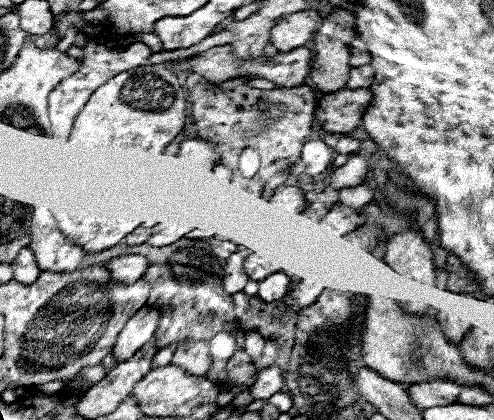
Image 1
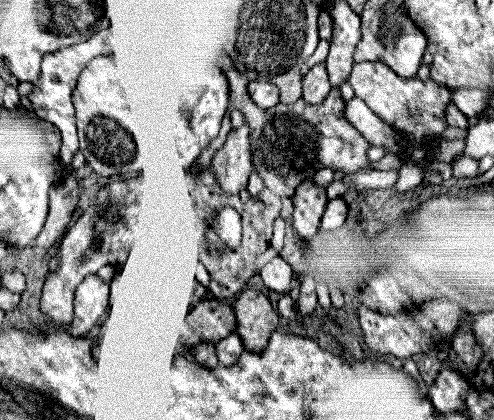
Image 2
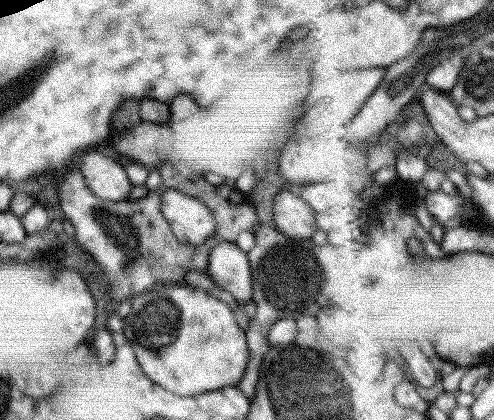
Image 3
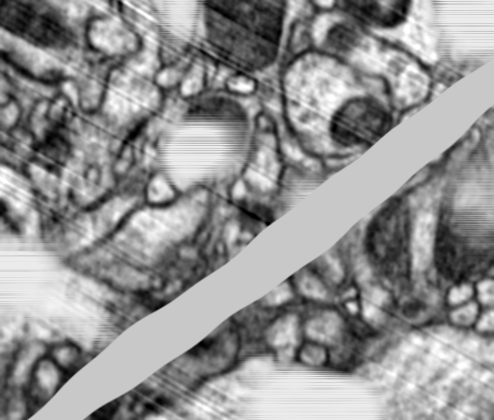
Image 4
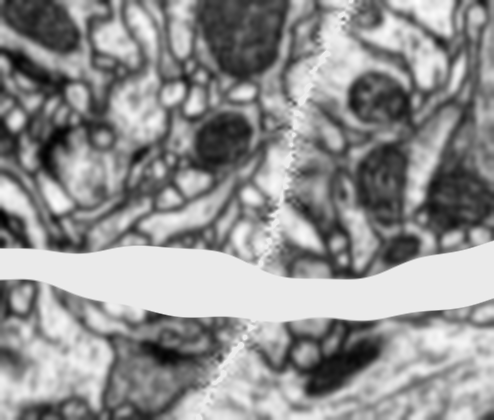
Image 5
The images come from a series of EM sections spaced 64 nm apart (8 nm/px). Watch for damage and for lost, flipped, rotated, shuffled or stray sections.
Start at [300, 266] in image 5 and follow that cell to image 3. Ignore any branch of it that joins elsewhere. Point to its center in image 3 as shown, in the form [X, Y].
[147, 142]

